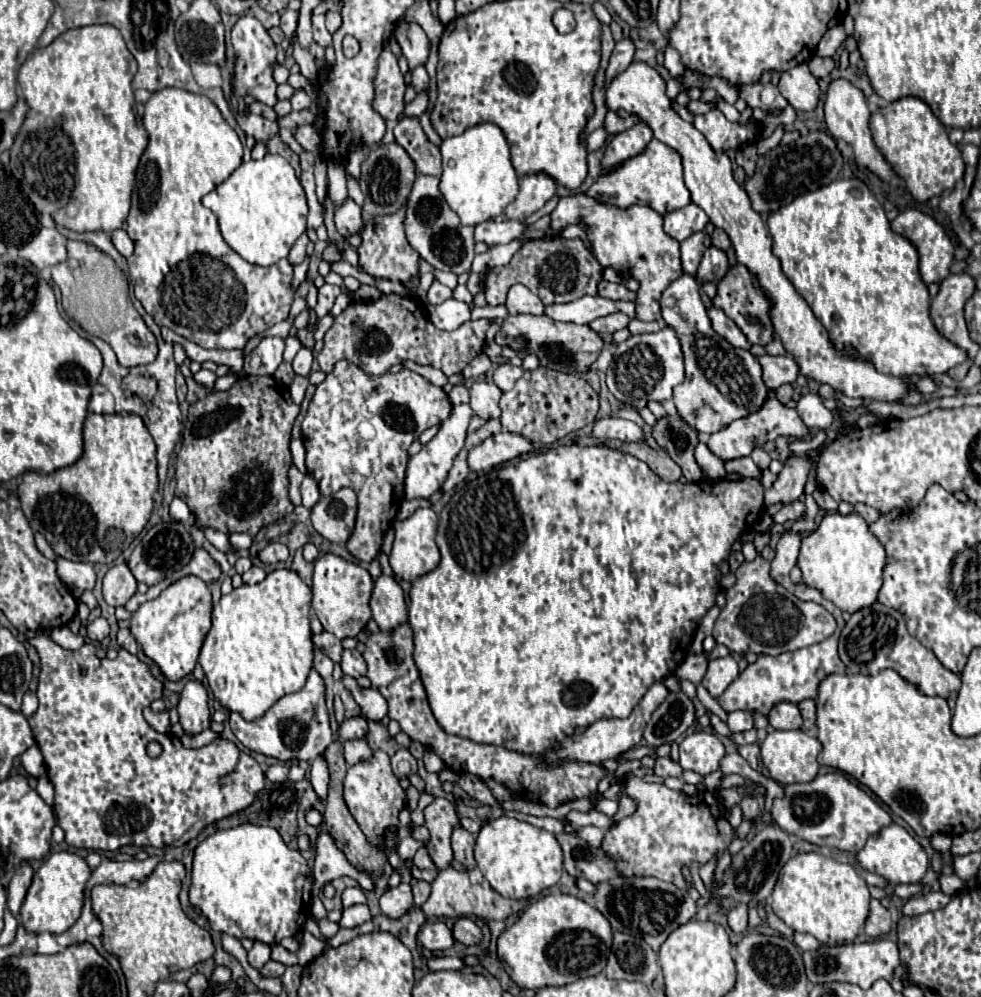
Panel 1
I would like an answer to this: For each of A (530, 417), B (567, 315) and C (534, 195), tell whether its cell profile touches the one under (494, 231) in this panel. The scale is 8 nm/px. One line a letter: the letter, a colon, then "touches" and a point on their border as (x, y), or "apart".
A: apart
B: apart
C: touches (512, 219)

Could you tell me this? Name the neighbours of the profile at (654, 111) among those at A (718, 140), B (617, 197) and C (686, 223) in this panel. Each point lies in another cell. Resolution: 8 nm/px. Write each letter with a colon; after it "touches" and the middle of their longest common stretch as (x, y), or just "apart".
A: touches (706, 139)
B: touches (681, 163)
C: touches (701, 209)

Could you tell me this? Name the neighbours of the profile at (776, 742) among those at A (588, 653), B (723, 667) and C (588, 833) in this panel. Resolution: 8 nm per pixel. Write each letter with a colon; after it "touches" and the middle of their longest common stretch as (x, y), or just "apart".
A: apart
B: apart
C: apart

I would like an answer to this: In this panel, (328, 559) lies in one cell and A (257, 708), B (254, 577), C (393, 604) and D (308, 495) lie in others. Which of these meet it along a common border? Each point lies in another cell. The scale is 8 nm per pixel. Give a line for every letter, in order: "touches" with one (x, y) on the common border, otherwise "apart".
A: touches (310, 601)
B: apart
C: touches (369, 600)
D: apart

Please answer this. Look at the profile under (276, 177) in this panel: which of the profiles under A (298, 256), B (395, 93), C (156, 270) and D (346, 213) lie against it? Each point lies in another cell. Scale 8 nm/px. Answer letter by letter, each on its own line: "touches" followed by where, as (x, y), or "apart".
A: touches (293, 244)
B: apart
C: touches (221, 232)
D: apart

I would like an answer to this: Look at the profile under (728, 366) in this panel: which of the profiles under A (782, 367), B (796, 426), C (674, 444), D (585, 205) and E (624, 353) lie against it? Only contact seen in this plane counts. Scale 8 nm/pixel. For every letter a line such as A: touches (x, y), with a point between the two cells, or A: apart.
A: touches (761, 373)
B: touches (746, 415)
C: touches (687, 423)
D: touches (671, 282)
E: touches (682, 356)

